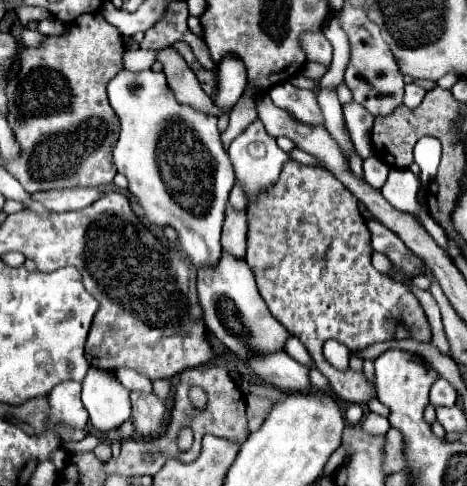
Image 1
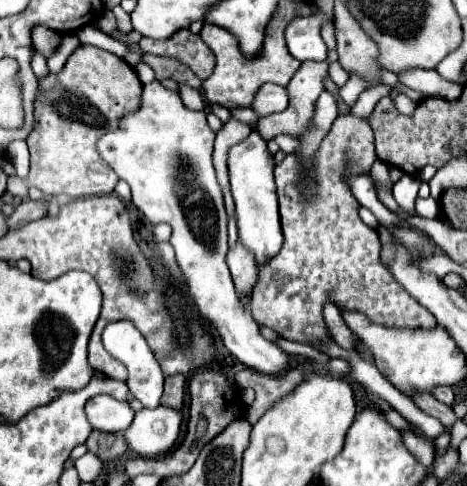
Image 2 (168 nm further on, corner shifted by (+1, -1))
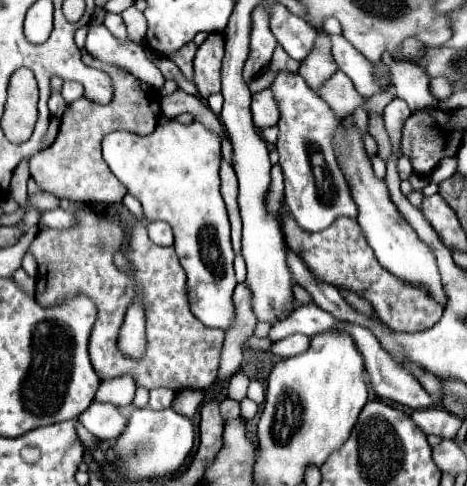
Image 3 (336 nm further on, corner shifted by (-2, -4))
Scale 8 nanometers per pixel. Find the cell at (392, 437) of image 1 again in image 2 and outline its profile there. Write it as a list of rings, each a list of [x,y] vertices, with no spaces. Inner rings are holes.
[[[401,431],[401,439],[407,451],[411,451],[411,455],[415,455],[415,459],[419,459],[419,463],[429,469],[433,463],[433,443],[417,437],[411,431]]]

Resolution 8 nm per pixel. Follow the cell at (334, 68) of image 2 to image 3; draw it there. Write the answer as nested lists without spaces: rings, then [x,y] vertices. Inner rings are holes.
[[[274,2],[270,6],[270,30],[286,54],[298,62],[304,60],[314,48],[314,28],[306,20],[294,16],[280,2]]]

